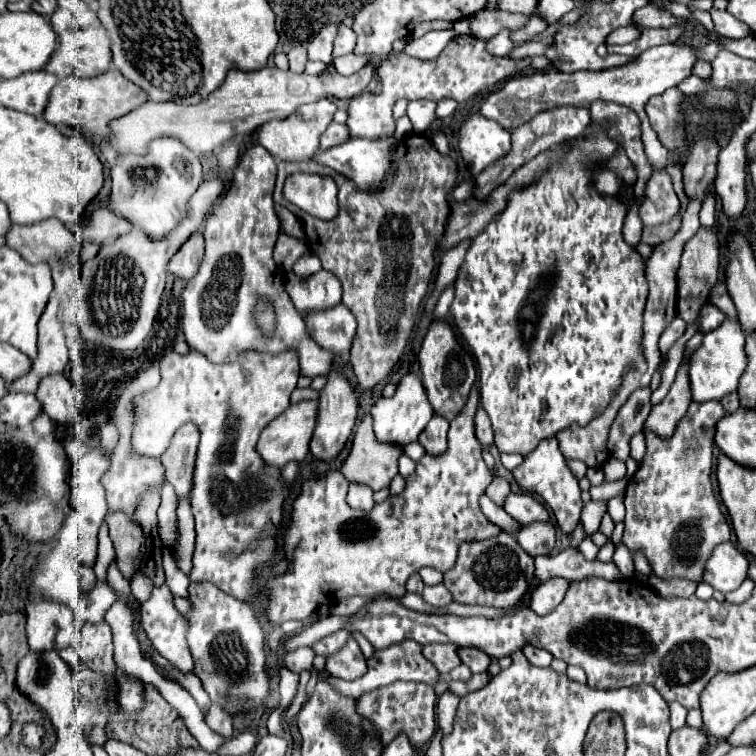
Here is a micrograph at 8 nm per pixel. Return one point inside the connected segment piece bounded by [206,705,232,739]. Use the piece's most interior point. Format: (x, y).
(216, 720)

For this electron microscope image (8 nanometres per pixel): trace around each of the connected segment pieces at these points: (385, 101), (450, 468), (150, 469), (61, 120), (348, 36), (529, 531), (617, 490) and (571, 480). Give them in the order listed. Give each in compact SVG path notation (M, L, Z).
M472 35L454 37L448 47L440 53L436 61L422 61L416 57L410 57L406 53L390 53L380 65L378 65L378 77L380 77L380 89L374 93L360 93L350 99L348 105L348 129L352 137L386 137L394 133L394 119L392 119L392 107L398 99L430 99L430 101L442 101L442 99L454 99L458 103L466 103L466 99L472 99L490 87L498 85L500 81L506 81L506 77L514 77L520 71L530 67L530 59L510 59L510 57L494 57L486 49L486 41L480 41Z
M472 387L464 409L450 421L448 431L448 449L440 455L424 455L418 461L416 473L406 479L406 489L398 497L388 497L382 503L376 503L372 511L356 511L346 503L348 481L340 471L328 471L326 477L318 481L306 481L302 493L294 501L292 523L284 535L284 551L290 559L290 569L268 581L268 619L276 625L296 619L306 621L322 605L336 605L336 601L346 595L390 595L402 597L406 593L404 585L412 573L418 573L422 567L432 567L436 571L448 571L456 561L456 549L460 541L466 539L484 539L500 533L502 529L486 519L480 511L480 495L490 483L490 469L480 457L480 443L474 437L474 415L478 409L478 389Z
M152 363L146 371L140 371L134 379L130 379L130 383L126 385L124 393L120 395L120 399L114 403L116 405L116 417L112 415L112 421L118 425L120 429L120 441L112 453L112 465L108 469L108 473L102 477L102 487L106 491L106 499L108 499L108 513L116 513L116 511L122 511L130 521L138 523L136 521L136 509L142 501L142 495L152 491L152 489L160 489L166 481L166 473L164 473L164 465L160 459L156 457L146 457L146 455L140 455L134 451L132 447L132 429L134 429L134 405L132 401L138 397L138 395L144 395L148 391L152 391L156 385L160 383L160 371L158 371L158 365Z
M112 67L90 79L82 79L78 75L68 75L60 79L48 97L48 105L42 113L42 119L46 119L48 123L56 127L66 125L79 129L81 134L89 140L89 133L106 137L108 121L130 113L132 109L140 107L146 101L148 101L148 95Z
M340 25L336 41L334 41L334 57L348 55L354 51L354 47L356 47L356 33L350 27Z
M534 523L534 525L526 525L522 527L522 531L516 535L520 547L532 555L550 555L556 543L556 529L554 525L548 523Z
M620 479L620 481L614 481L614 483L608 483L604 481L602 485L598 487L590 487L590 495L592 495L592 501L608 501L616 495L624 495L626 491L626 485L628 485L628 479Z
M548 437L548 441L542 441L532 453L528 453L528 457L524 457L524 461L512 473L516 483L524 487L523 491L538 493L540 497L544 497L546 505L554 511L558 527L564 533L574 531L574 527L580 521L580 513L582 513L580 487L578 487L578 479L570 473L570 469L564 463L564 455L558 449L556 437Z

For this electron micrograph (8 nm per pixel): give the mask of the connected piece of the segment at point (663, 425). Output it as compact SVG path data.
M682 365L676 373L676 381L668 391L666 399L660 405L652 407L644 423L644 429L652 431L662 439L672 437L676 423L686 415L690 403L692 403L692 395L688 389L688 365Z

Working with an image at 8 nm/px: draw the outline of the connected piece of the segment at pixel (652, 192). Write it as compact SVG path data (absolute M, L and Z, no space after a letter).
M656 171L646 183L644 197L638 207L638 215L646 227L658 227L670 223L678 213L680 201L672 189L670 175L666 171Z

